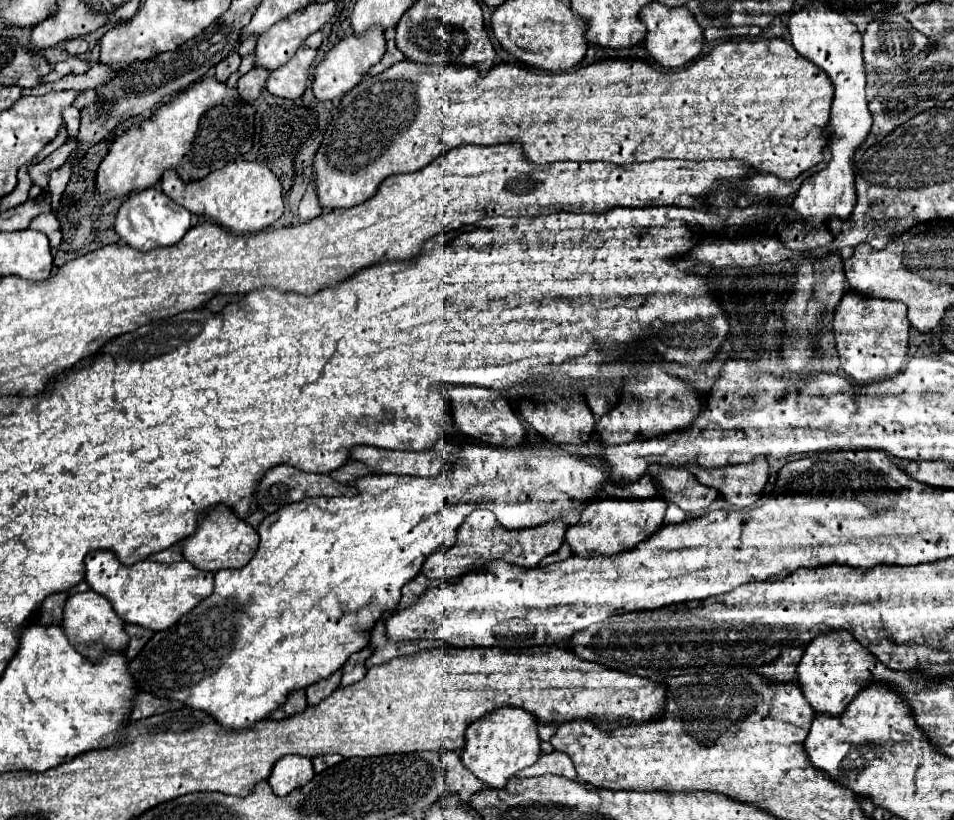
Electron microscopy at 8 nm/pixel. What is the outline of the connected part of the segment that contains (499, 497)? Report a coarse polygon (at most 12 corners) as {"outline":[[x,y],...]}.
{"outline":[[584,445],[286,505],[130,661],[246,729],[338,671],[460,523],[594,499]]}

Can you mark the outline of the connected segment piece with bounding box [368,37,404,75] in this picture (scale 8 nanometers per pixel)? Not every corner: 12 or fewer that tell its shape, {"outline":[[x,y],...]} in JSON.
{"outline":[[386,37],[386,53],[382,61],[368,71],[368,75],[380,75],[384,69],[404,61],[394,37]]}

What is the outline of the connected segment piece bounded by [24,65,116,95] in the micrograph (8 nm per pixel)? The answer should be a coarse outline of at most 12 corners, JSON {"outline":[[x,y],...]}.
{"outline":[[94,65],[84,75],[68,75],[58,83],[24,89],[24,95],[44,95],[66,89],[100,89],[116,75]]}

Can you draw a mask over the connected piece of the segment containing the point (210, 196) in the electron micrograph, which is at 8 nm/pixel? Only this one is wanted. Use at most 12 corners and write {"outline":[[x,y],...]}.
{"outline":[[256,161],[160,187],[236,235],[284,213],[280,181]]}

